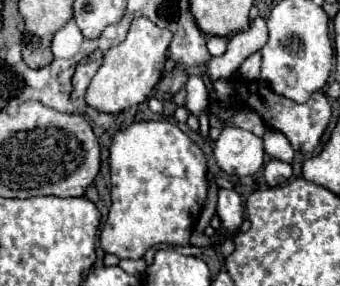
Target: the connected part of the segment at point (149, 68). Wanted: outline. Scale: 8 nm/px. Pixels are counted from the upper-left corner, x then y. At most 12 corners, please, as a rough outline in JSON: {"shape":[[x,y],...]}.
{"shape":[[136,17],[86,103],[114,115],[160,81],[172,33]]}

